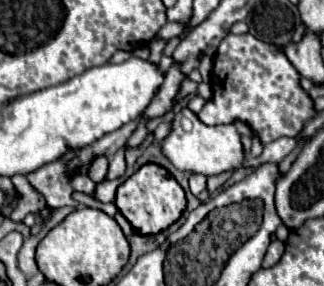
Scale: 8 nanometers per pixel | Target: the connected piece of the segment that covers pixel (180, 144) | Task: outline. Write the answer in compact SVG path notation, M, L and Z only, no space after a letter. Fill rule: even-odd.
M184 108L180 114L176 114L176 118L172 122L172 132L162 142L162 152L166 154L166 158L178 170L198 172L198 174L204 174L204 176L234 172L244 162L244 148L242 148L242 142L240 142L240 136L246 132L244 128L248 128L244 122L234 122L234 124L224 124L224 126L206 126L198 120L198 116L194 112ZM186 114L190 114L190 120L194 124L194 128L190 132L182 130L182 126L180 126L180 118L186 116Z

